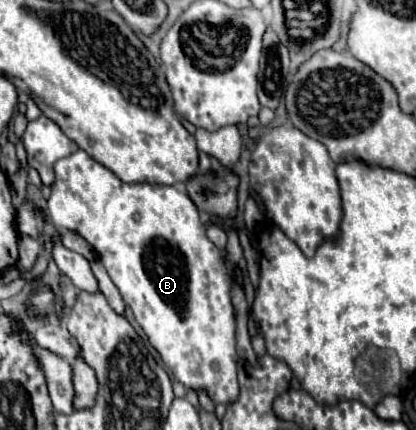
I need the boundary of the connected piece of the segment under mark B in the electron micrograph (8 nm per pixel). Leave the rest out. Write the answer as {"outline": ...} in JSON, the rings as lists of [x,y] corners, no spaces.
{"outline":[[[79,149],[55,163],[55,185],[47,205],[55,227],[77,231],[95,249],[125,305],[133,311],[135,321],[143,327],[149,343],[157,349],[173,377],[187,389],[205,391],[215,405],[237,401],[235,311],[229,299],[231,279],[221,261],[221,249],[207,239],[197,207],[185,197],[185,191],[175,185],[123,183],[115,173]]]}

